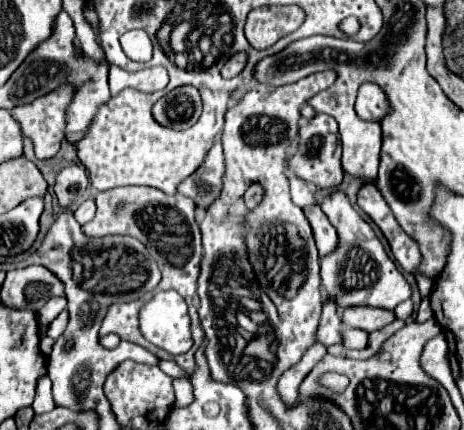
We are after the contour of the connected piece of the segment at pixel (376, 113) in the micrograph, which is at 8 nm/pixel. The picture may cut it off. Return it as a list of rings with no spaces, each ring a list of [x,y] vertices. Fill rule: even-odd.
[[[373,82],[361,84],[359,94],[357,94],[357,102],[355,102],[357,116],[361,120],[379,122],[387,114],[387,110],[389,110],[389,104],[387,104],[383,90]]]

